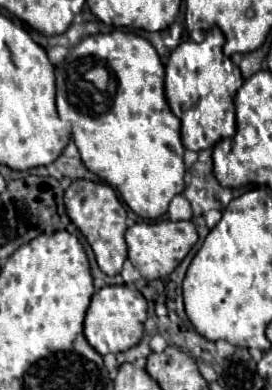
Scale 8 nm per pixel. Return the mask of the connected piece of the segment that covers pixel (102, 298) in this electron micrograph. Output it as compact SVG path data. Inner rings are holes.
M111 285L99 289L85 315L85 337L89 345L101 353L121 353L135 347L143 337L143 323L147 319L147 301L137 289L129 289L127 285Z

